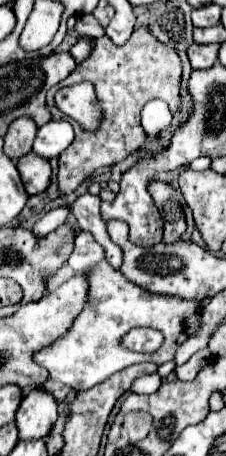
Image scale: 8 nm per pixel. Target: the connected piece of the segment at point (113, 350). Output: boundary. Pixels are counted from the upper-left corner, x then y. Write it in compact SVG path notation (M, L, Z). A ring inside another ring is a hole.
M82 231L76 241L74 241L74 251L68 259L68 265L78 273L78 271L84 271L84 269L92 269L92 297L90 297L90 305L88 309L84 309L84 313L80 313L80 317L74 321L74 327L70 329L68 337L62 337L60 341L56 341L56 345L52 345L52 349L42 349L40 353L36 353L36 361L40 361L40 365L44 365L50 373L52 379L64 383L64 385L70 385L74 391L86 391L90 387L94 387L96 383L108 379L112 373L128 367L128 365L134 365L134 363L142 363L142 361L152 361L156 365L162 365L166 361L172 361L174 353L176 353L176 347L180 345L180 339L182 339L182 333L186 331L186 339L194 337L198 331L200 331L200 315L202 315L202 309L206 307L208 301L204 301L204 305L200 305L198 301L192 301L192 299L180 299L180 297L174 297L174 295L156 295L156 293L150 293L138 285L134 285L132 281L128 281L120 271L112 269L108 263L106 263L106 257L104 257L104 249L102 245L98 245L94 241L94 237L88 233L88 231ZM134 327L152 327L152 329L158 329L164 333L166 341L164 345L160 347L160 351L152 353L152 355L146 355L146 353L134 353L134 351L128 351L126 347L120 345L122 337L134 329Z

